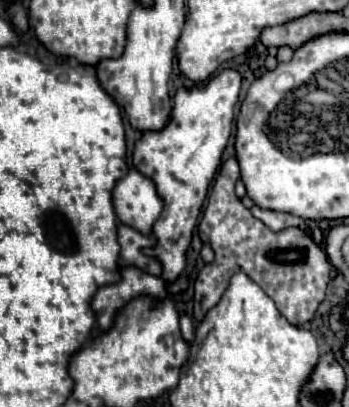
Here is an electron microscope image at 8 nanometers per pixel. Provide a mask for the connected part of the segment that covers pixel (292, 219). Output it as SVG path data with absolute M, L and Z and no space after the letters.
M256 205L252 207L252 215L256 219L260 219L272 231L280 231L280 229L286 229L286 227L300 227L300 223L302 223L302 219L296 217L296 215L278 213L278 211L264 211L264 209L256 207Z

